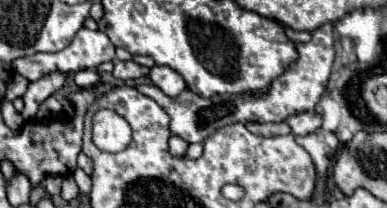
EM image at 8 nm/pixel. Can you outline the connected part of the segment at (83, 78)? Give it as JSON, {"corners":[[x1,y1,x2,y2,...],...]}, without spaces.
{"corners":[[87,69,75,73,74,81,81,88,86,88,87,86,99,84,101,82,101,78,97,70]]}

